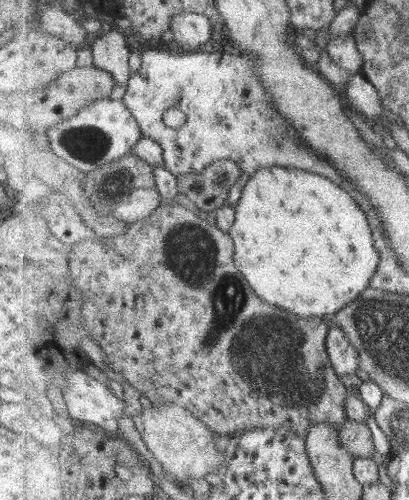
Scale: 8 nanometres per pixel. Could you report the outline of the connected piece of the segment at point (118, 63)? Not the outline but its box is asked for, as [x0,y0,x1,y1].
[90,28,129,84]

